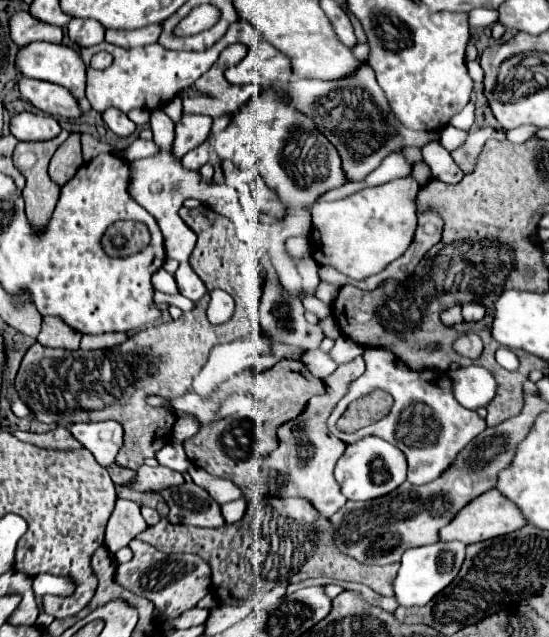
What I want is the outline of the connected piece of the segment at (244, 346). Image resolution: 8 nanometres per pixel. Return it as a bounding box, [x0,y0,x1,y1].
[191,334,271,398]

